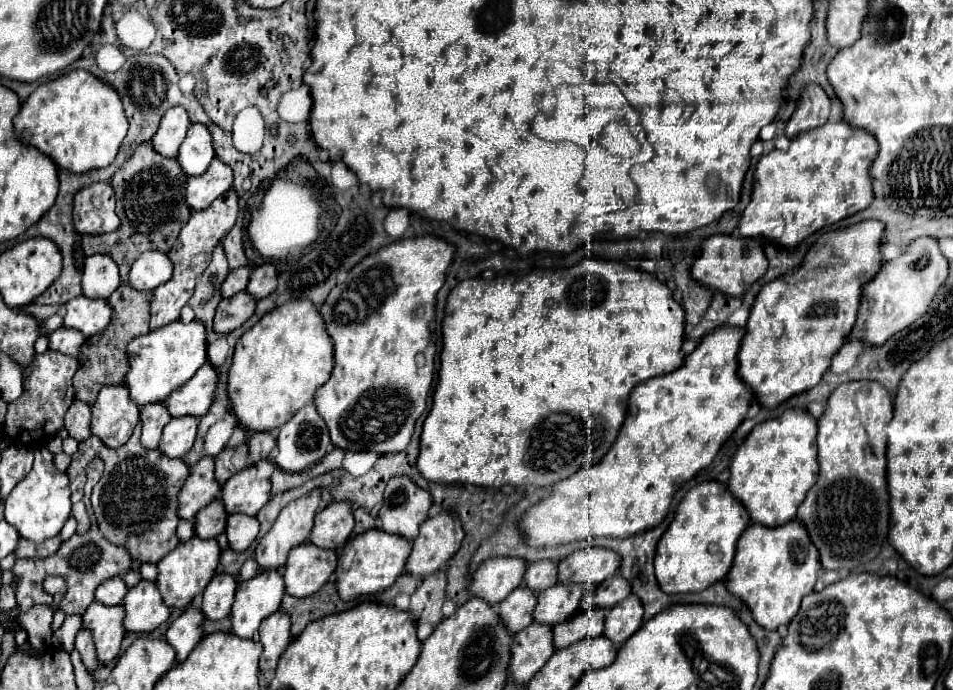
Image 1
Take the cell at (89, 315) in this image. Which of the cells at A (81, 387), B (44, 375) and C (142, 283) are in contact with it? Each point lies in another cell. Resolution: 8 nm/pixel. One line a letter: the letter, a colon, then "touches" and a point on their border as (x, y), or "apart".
A: touches (108, 323)
B: apart
C: apart

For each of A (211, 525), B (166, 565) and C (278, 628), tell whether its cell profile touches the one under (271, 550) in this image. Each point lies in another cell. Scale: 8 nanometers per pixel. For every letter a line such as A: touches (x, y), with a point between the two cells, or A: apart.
A: apart
B: apart
C: apart

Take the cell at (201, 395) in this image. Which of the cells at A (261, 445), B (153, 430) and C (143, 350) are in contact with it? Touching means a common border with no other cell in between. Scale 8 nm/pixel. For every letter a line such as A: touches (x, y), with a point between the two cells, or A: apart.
A: apart
B: touches (167, 409)
C: touches (183, 384)

